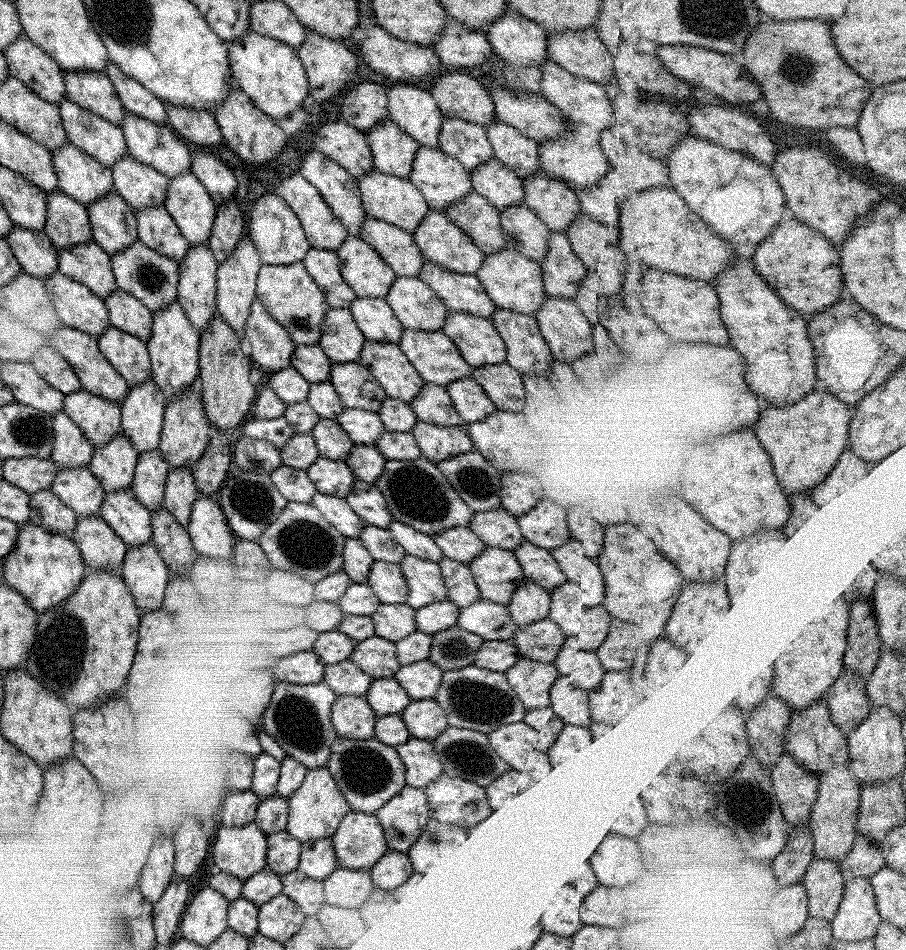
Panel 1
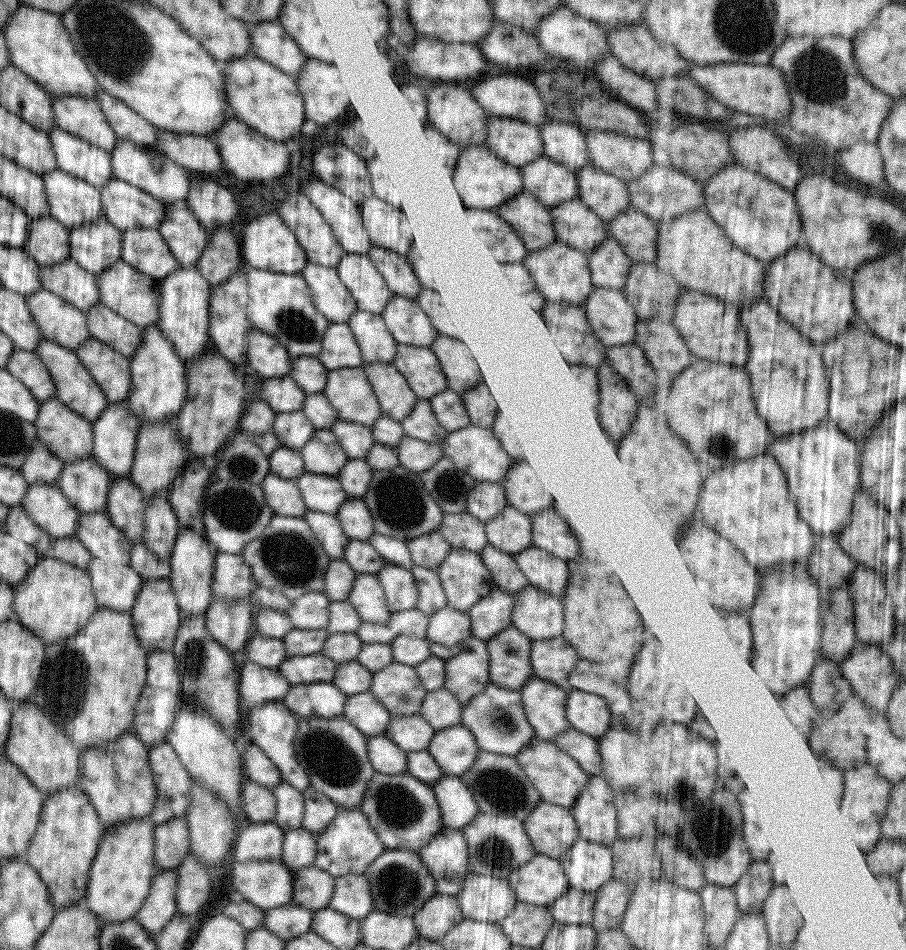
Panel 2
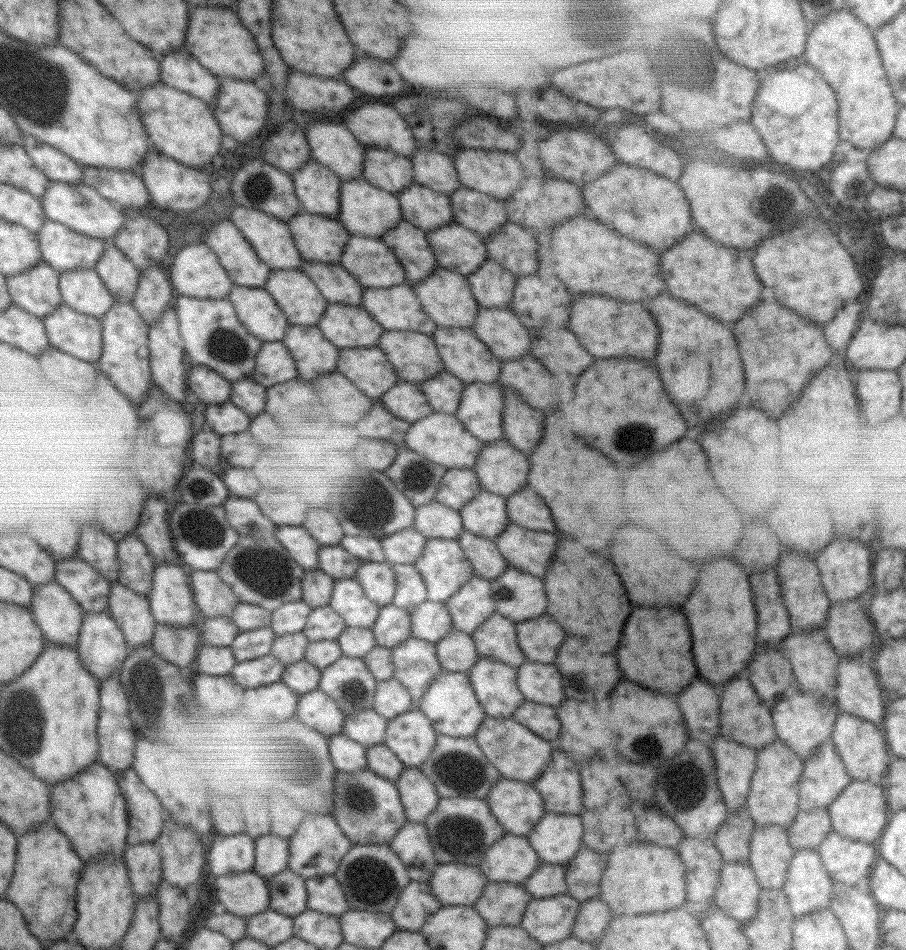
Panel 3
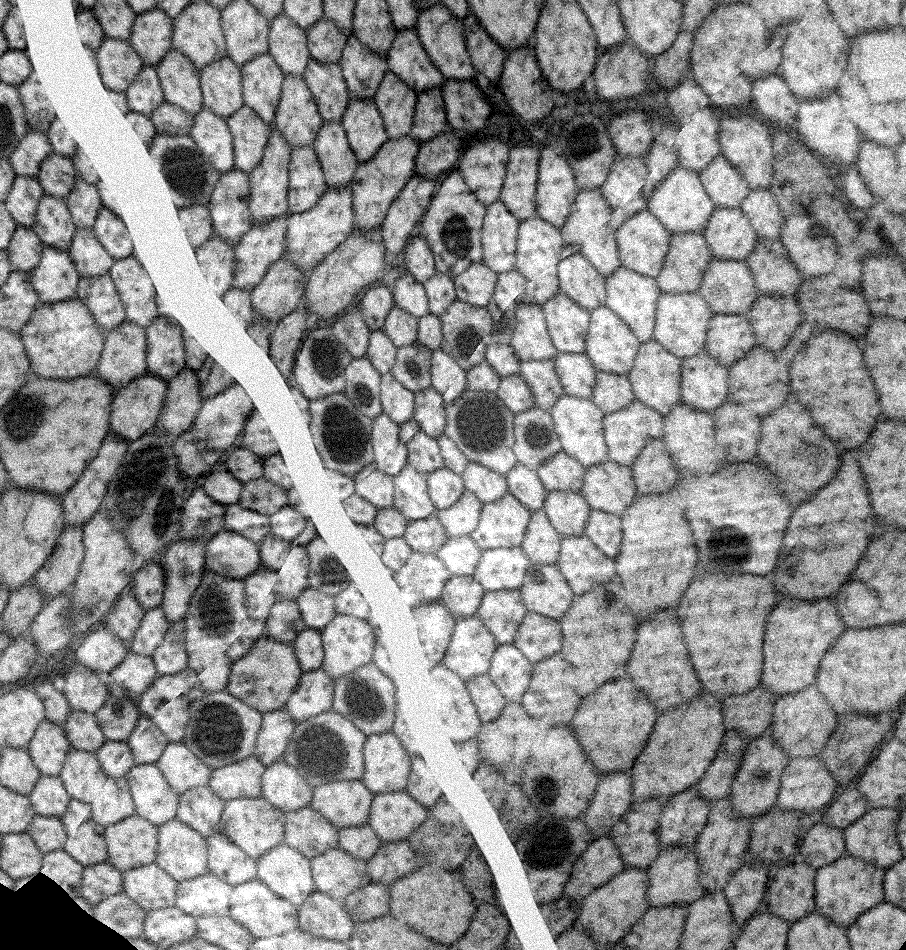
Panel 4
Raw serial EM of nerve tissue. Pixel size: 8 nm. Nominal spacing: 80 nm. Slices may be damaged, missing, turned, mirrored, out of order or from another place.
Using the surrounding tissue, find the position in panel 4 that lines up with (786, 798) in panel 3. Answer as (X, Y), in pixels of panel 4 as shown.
(622, 916)

